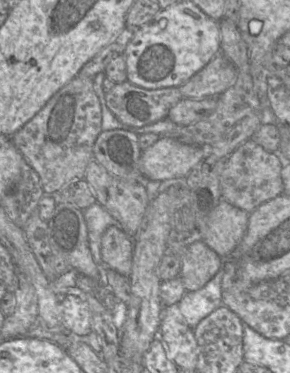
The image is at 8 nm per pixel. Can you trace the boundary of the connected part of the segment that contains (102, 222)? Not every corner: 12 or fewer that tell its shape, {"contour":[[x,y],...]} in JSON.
{"contour":[[99,203],[83,210],[94,261],[103,273],[101,238],[118,221]]}

